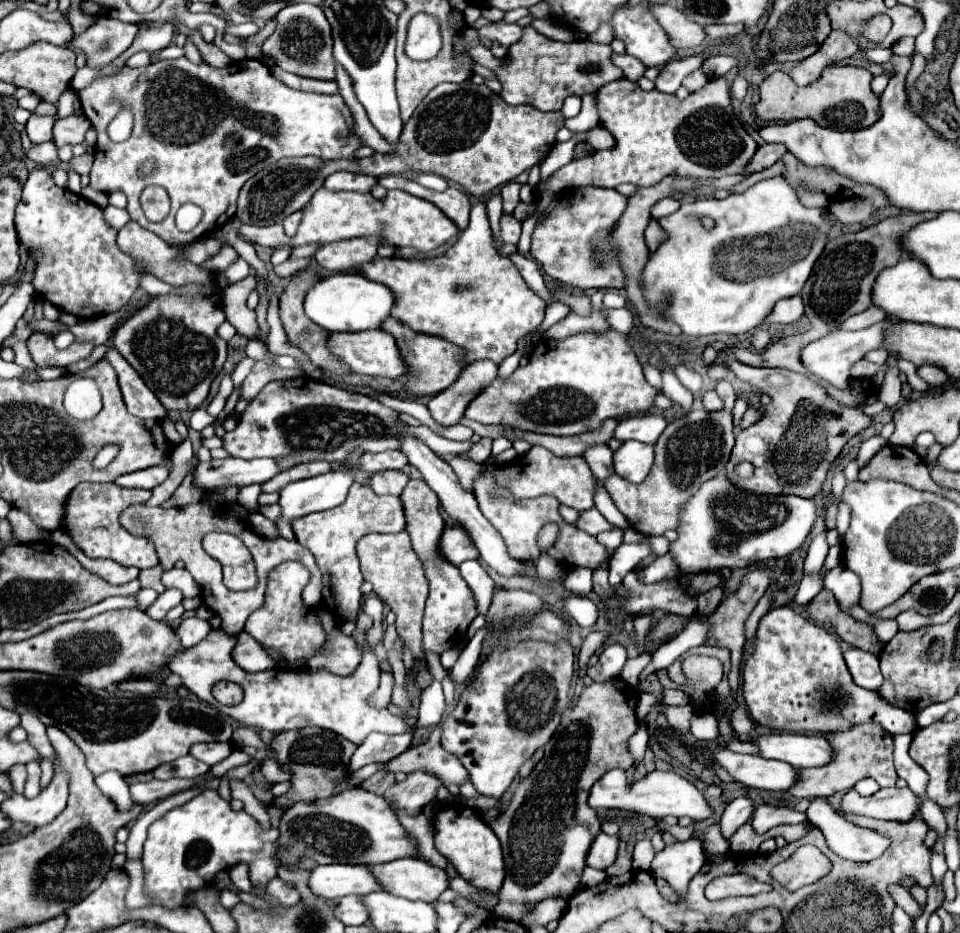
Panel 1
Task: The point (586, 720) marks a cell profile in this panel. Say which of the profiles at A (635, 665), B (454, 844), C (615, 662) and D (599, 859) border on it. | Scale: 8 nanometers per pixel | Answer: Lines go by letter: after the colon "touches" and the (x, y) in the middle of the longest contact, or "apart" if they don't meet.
A: touches (625, 683)
B: touches (502, 853)
C: touches (604, 682)
D: touches (589, 848)

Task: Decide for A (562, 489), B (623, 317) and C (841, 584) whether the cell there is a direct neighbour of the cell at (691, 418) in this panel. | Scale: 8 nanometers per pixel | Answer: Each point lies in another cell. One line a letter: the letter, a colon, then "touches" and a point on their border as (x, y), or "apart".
A: touches (590, 468)
B: apart
C: apart

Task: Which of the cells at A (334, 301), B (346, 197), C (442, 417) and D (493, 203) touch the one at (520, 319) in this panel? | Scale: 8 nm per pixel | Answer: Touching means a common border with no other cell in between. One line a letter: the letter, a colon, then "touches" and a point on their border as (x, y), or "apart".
A: touches (383, 284)
B: touches (454, 238)
C: touches (484, 358)
D: touches (488, 219)

